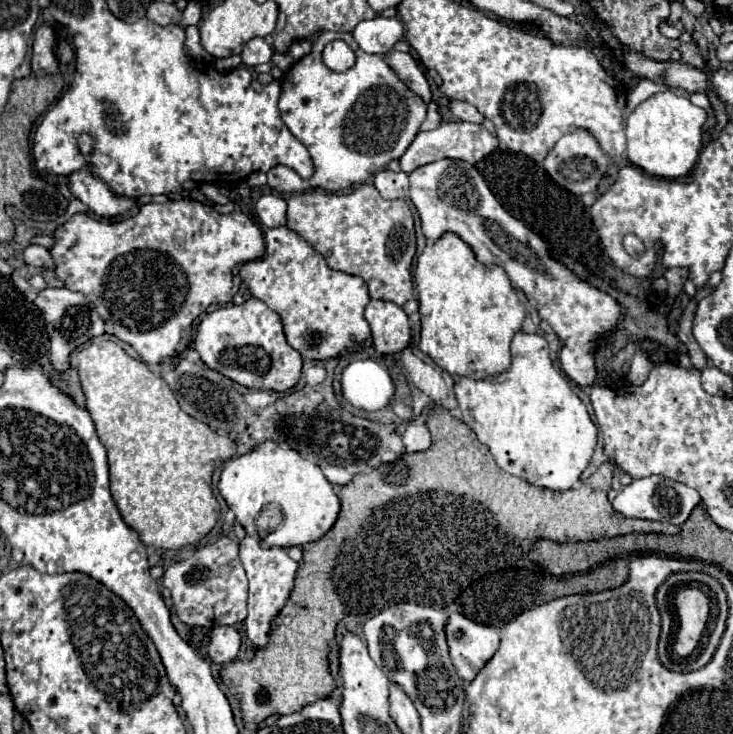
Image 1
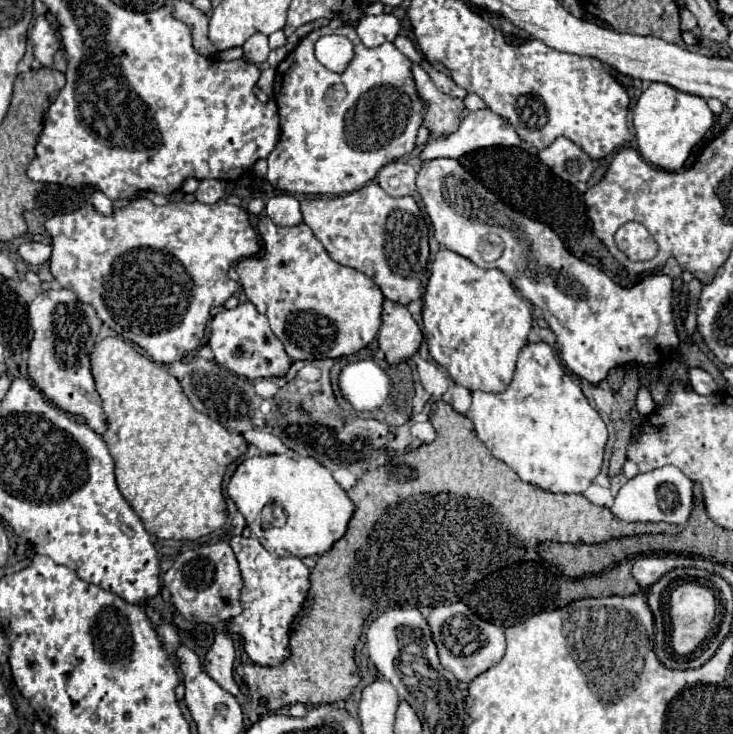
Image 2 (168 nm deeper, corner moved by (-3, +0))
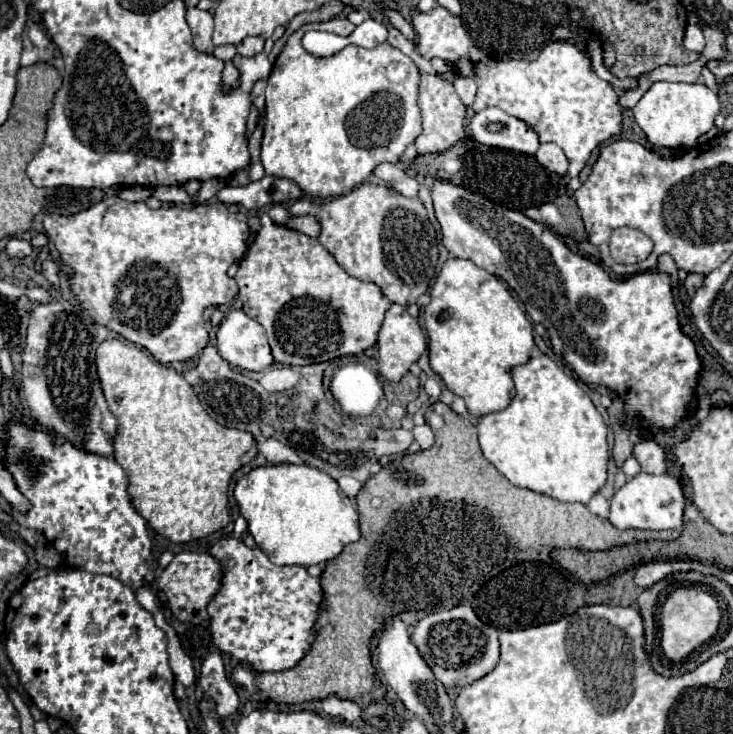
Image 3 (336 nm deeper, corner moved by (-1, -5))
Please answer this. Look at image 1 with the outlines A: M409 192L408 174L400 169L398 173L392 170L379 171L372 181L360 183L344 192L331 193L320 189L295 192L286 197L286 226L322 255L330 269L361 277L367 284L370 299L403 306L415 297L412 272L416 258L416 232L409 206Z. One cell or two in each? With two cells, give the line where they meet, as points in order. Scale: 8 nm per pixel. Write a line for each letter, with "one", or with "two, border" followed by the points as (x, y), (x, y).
A: two, border (372, 180), (374, 187), (384, 198), (403, 198), (408, 201)

